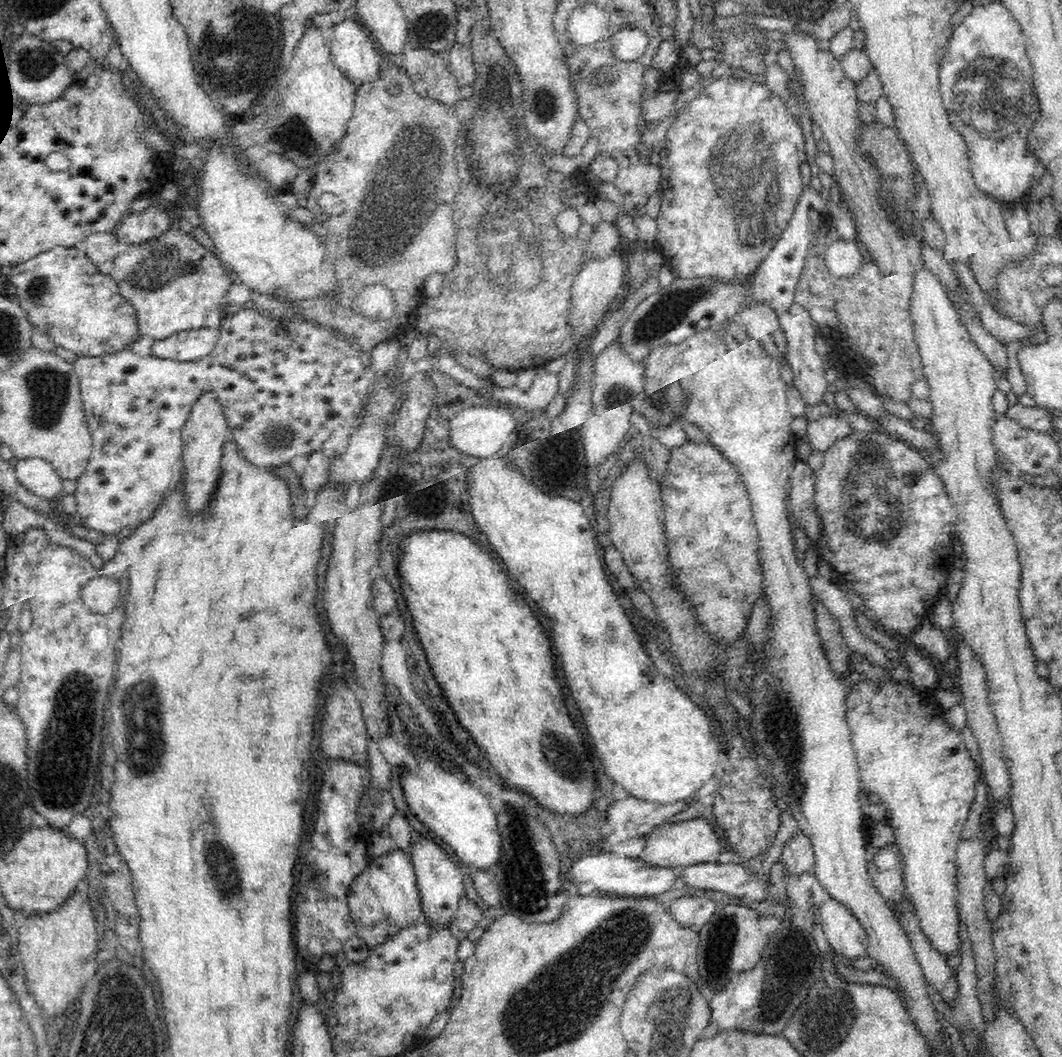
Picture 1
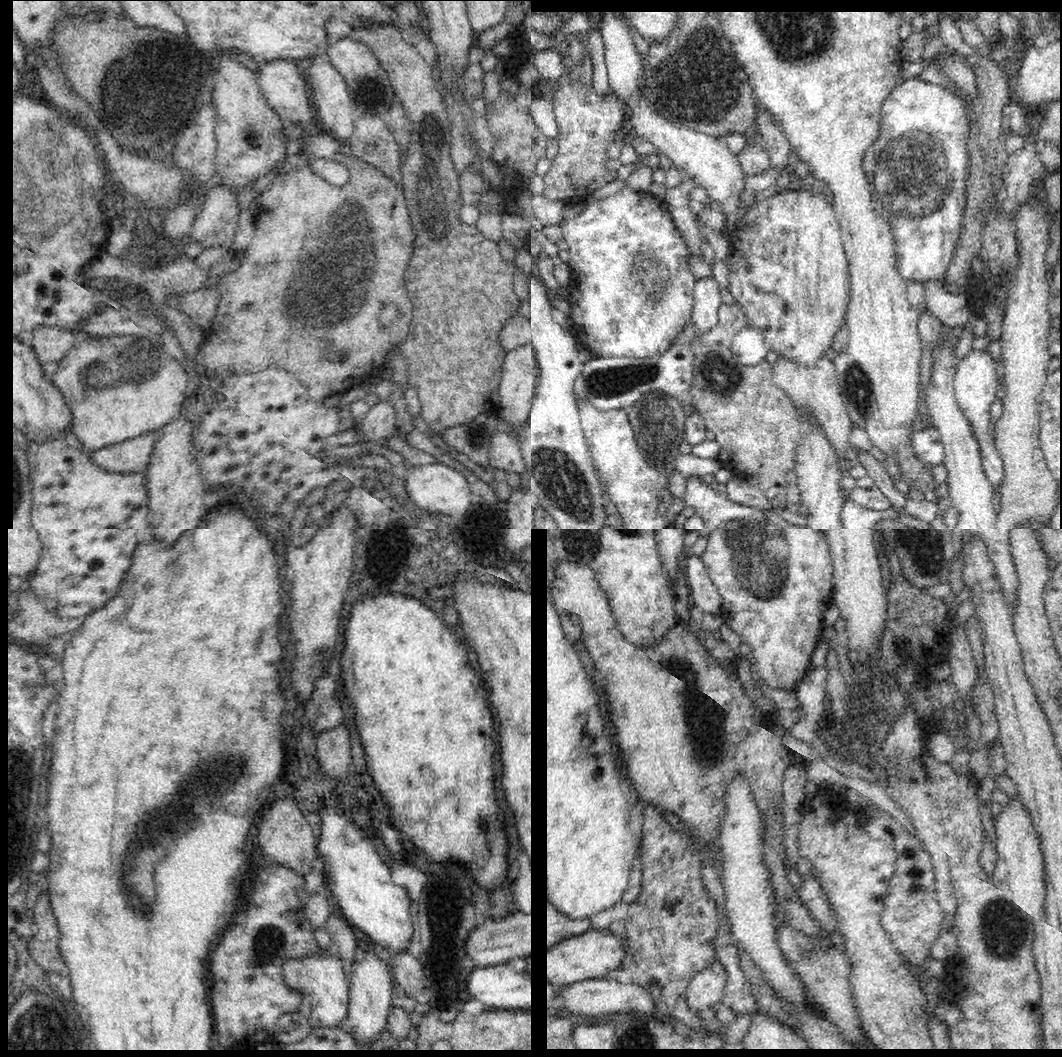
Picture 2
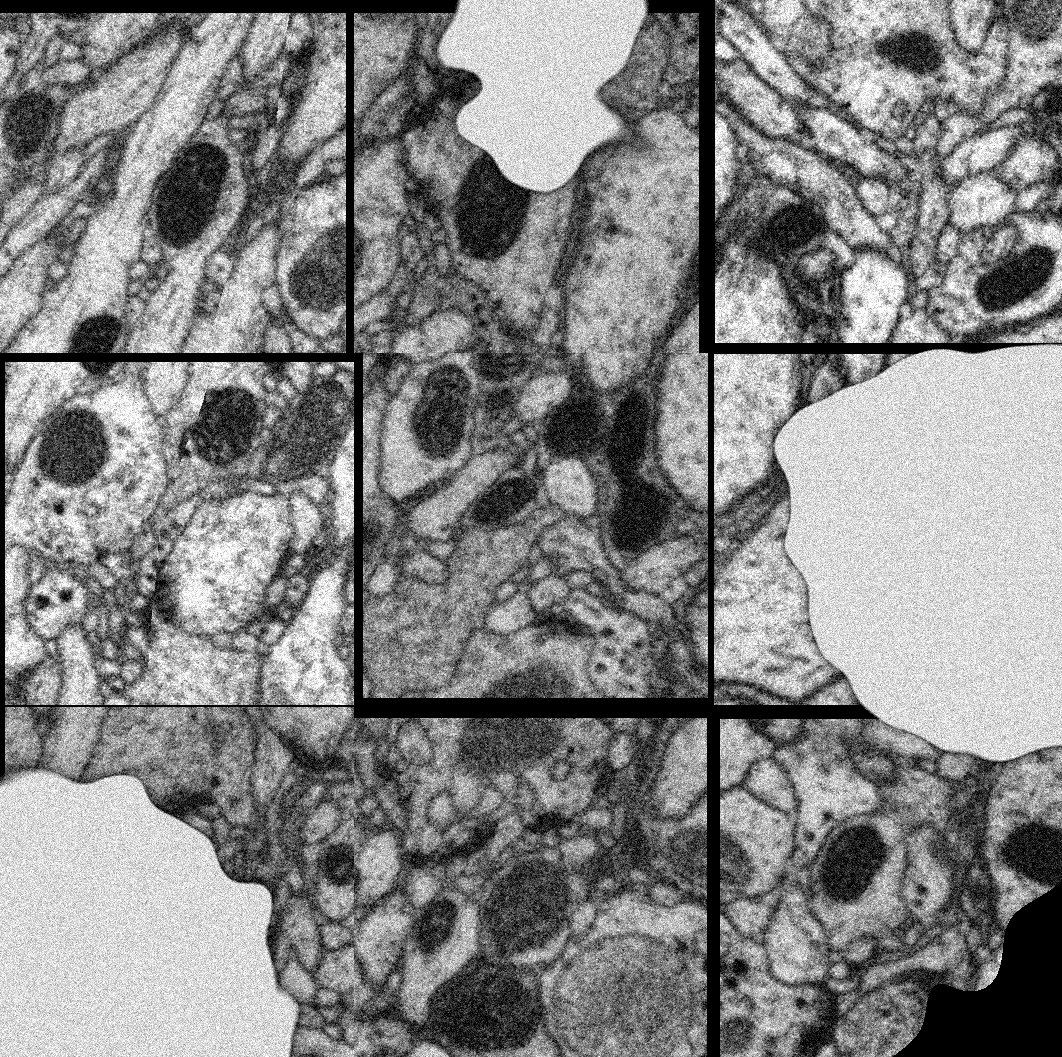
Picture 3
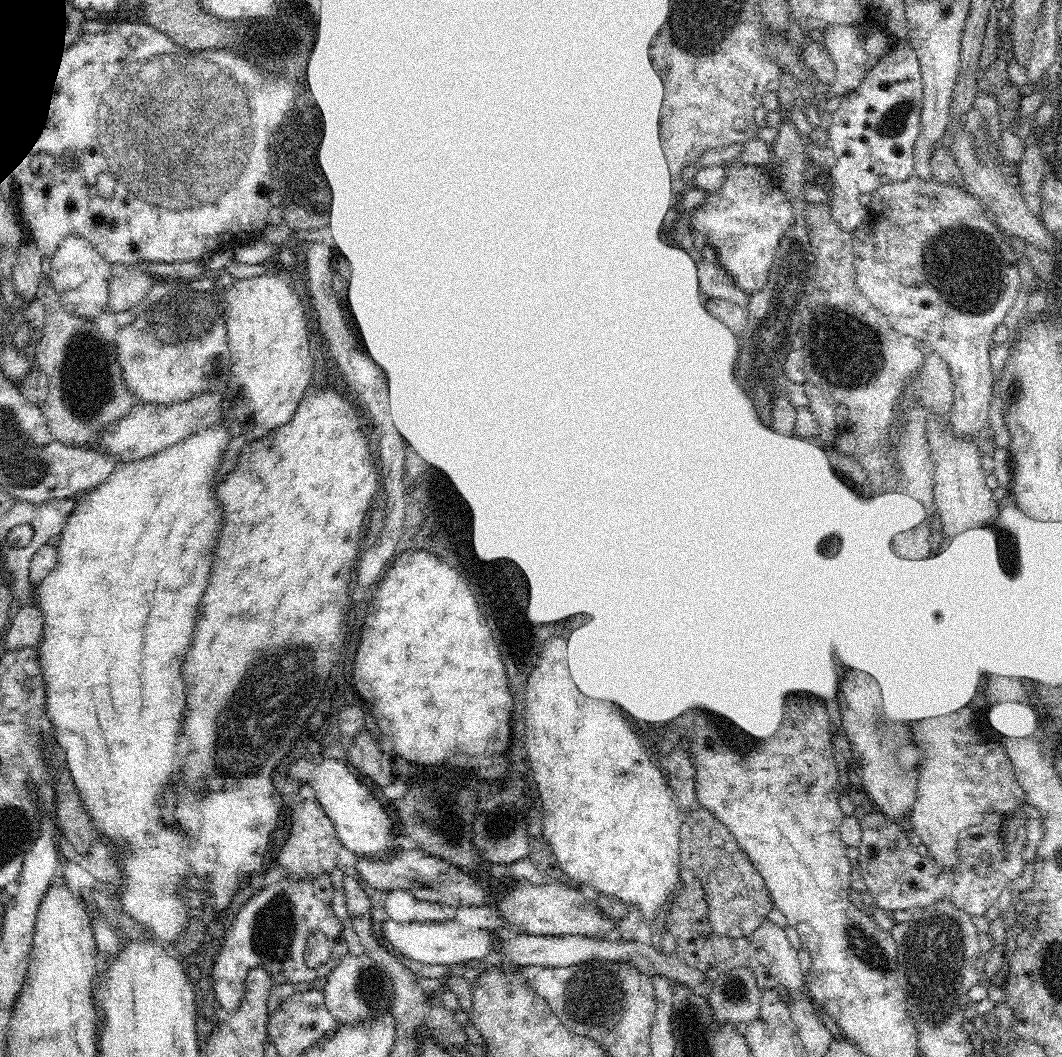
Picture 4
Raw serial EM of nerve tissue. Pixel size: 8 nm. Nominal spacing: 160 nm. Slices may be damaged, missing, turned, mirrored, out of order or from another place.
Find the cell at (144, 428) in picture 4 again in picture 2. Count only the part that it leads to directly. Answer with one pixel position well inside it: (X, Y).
(135, 455)

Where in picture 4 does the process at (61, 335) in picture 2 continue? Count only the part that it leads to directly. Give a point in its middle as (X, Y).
(125, 293)

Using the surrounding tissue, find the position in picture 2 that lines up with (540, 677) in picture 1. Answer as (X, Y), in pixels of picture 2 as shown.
(488, 769)

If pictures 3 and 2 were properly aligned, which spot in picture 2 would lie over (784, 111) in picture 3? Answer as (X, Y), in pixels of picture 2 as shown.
(516, 975)

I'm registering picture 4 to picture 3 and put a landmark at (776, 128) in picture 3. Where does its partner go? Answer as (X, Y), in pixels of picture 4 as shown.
(566, 908)

